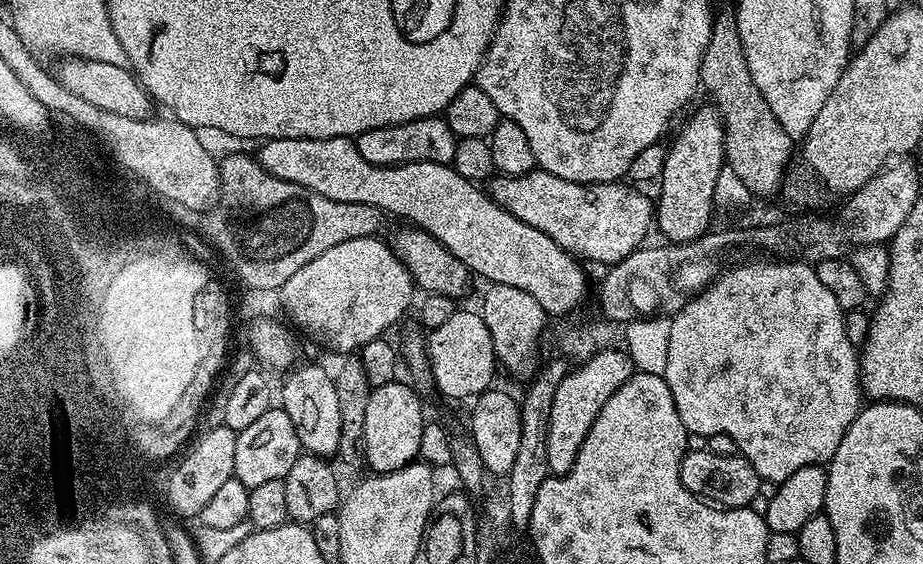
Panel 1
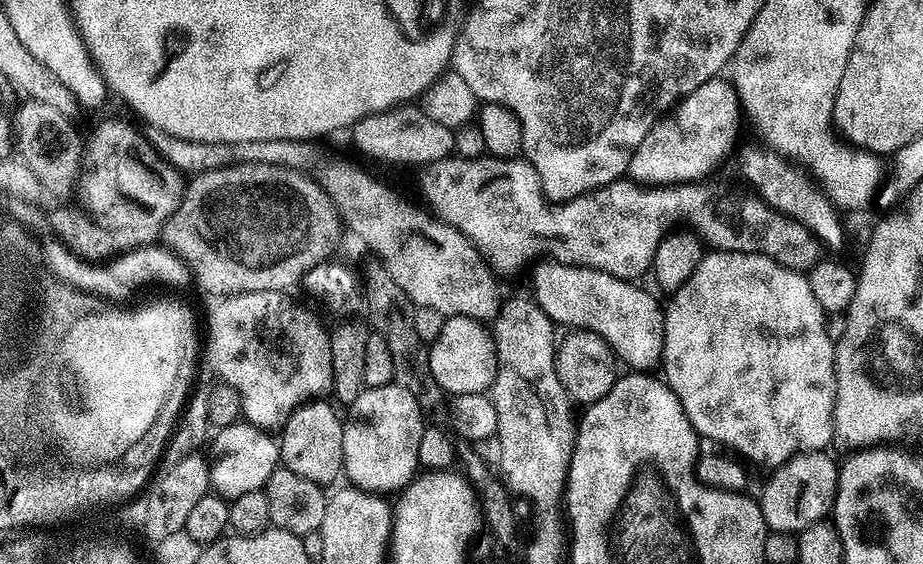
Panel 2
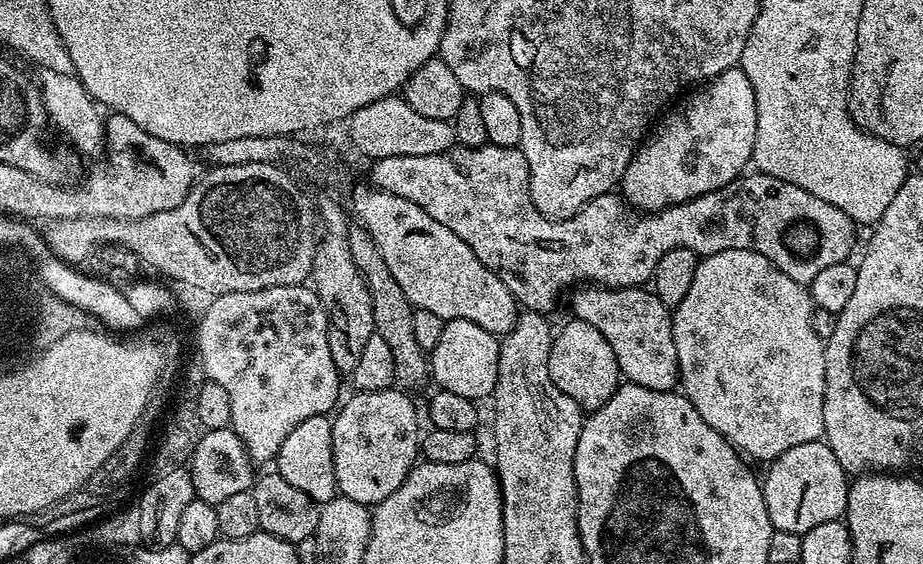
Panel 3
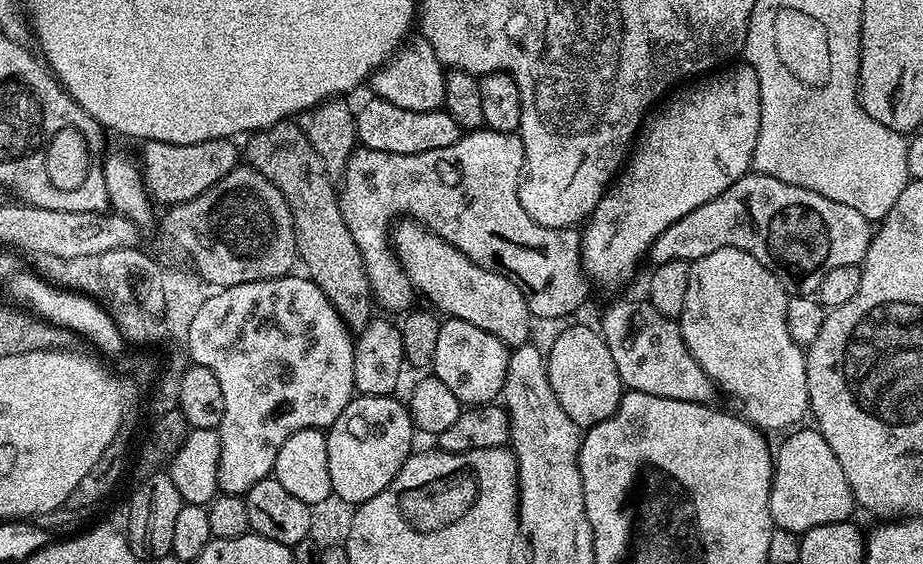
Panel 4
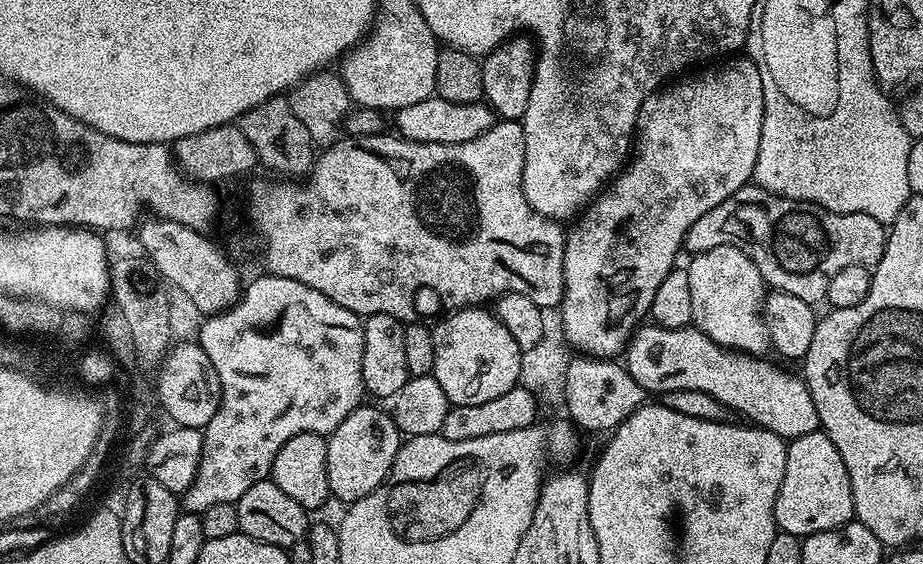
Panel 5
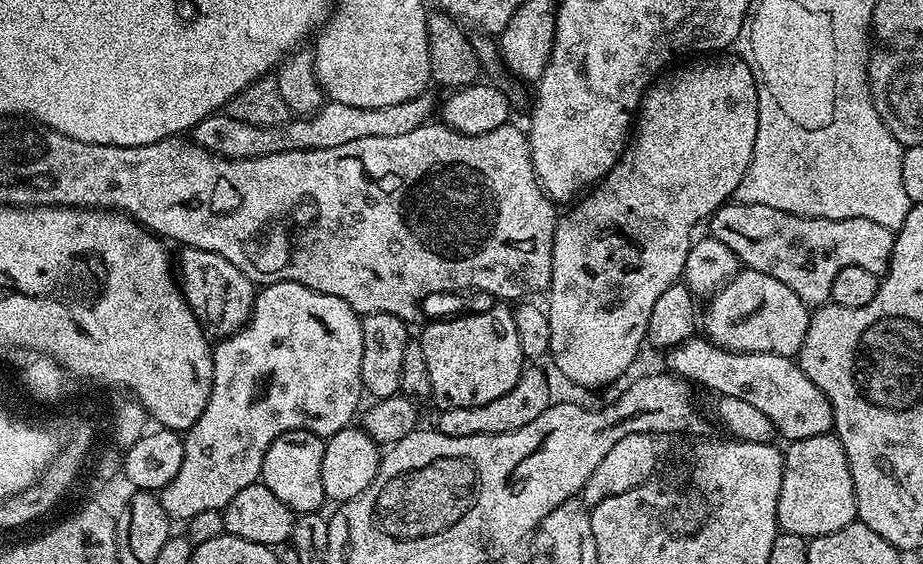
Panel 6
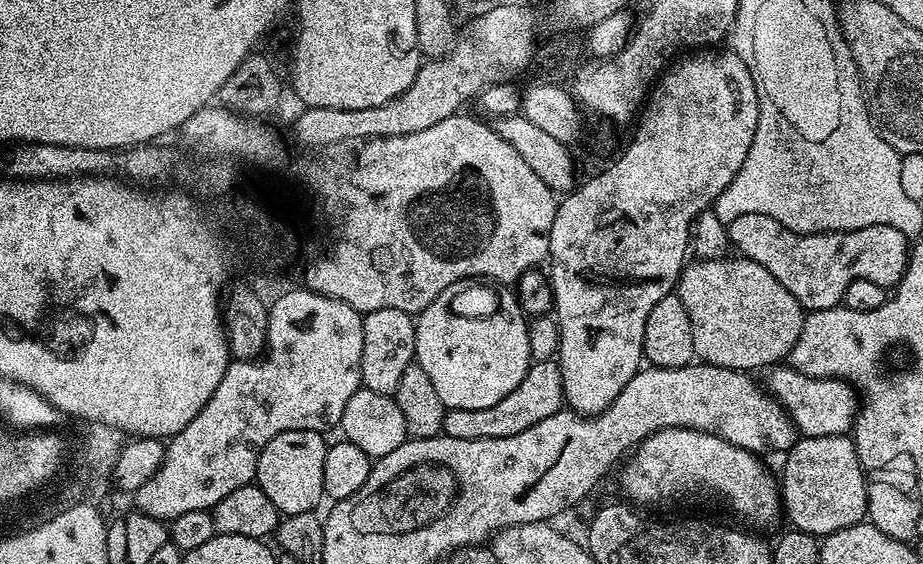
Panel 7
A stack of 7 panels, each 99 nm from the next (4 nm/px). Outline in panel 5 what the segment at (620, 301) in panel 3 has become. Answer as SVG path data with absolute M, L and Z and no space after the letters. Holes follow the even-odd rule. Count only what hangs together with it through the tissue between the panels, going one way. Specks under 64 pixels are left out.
M648 322L637 327L622 353L622 364L645 393L701 392L741 412L745 421L778 434L786 442L820 428L814 398L810 398L810 390L797 373L795 376L771 364L768 358L723 348L695 326L663 328L661 324Z

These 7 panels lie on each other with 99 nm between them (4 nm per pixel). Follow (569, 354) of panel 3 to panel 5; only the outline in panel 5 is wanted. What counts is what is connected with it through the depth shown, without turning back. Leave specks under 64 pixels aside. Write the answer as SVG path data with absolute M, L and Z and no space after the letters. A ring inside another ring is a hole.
M583 354L569 359L567 372L565 372L563 403L571 416L569 419L579 429L610 432L634 409L639 408L645 398L644 389L638 386L621 363L610 358Z

